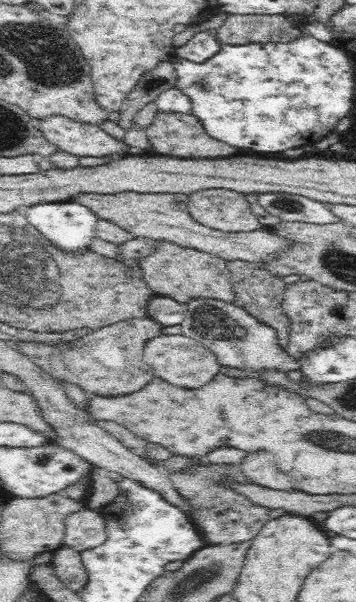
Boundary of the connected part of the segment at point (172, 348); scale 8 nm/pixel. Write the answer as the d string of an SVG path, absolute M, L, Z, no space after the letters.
M183 334L161 335L145 345L142 354L145 364L150 366L156 378L179 388L199 388L205 386L213 377L220 373L222 364L201 342L193 340Z

